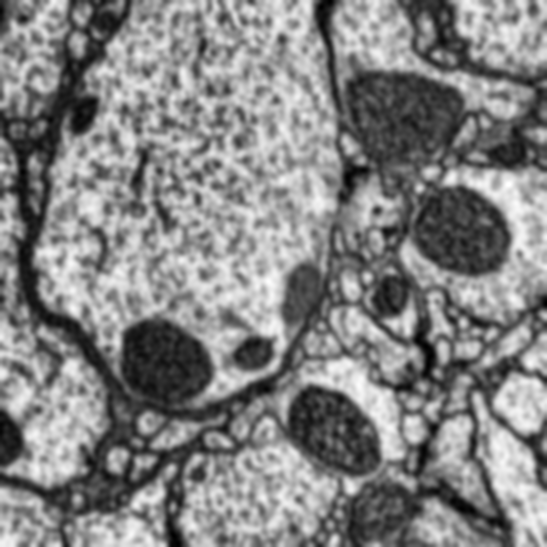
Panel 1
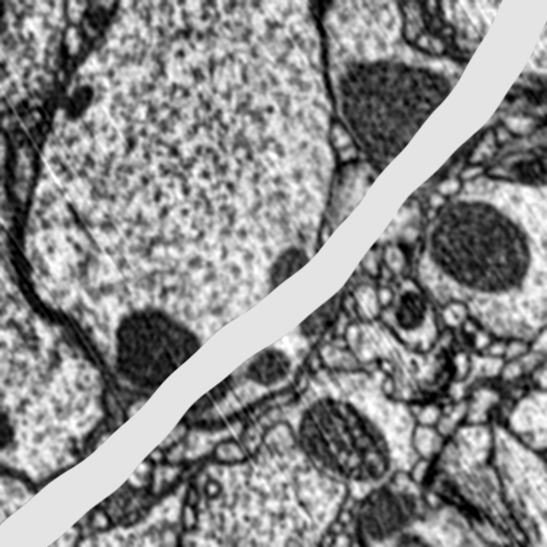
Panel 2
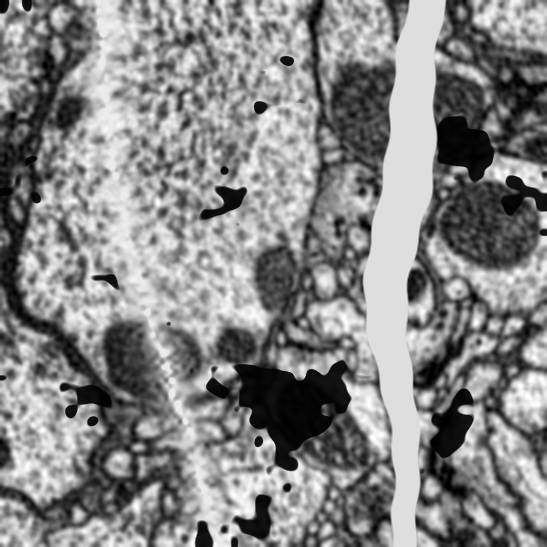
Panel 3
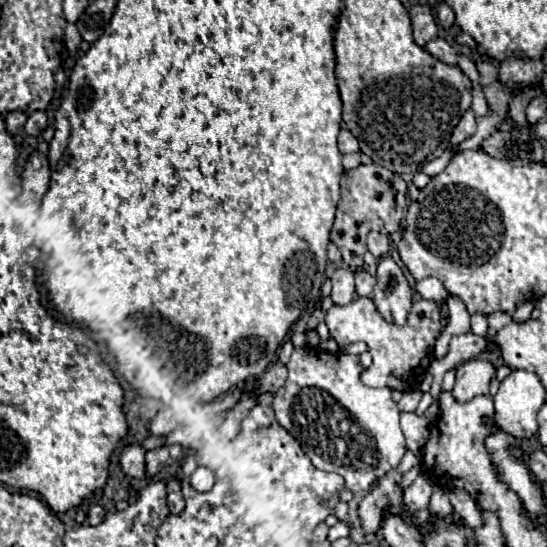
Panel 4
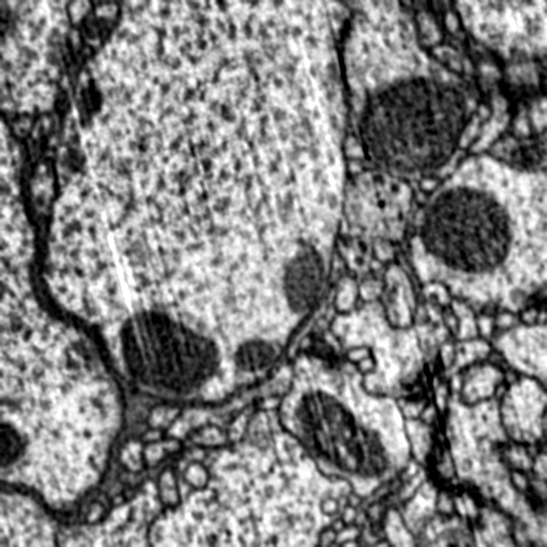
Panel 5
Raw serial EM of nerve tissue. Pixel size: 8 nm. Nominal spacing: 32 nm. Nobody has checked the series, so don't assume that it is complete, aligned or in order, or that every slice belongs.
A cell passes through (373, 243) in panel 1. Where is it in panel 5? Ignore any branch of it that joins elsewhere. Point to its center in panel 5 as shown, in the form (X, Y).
(387, 253)

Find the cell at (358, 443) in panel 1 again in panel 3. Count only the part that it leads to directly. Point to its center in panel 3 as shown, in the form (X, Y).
(339, 426)

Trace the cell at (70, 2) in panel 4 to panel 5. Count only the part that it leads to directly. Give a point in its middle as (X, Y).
(80, 8)

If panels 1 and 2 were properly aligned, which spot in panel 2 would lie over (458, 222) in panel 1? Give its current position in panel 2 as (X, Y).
(476, 238)

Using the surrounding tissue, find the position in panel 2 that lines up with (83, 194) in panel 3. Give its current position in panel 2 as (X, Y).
(92, 176)

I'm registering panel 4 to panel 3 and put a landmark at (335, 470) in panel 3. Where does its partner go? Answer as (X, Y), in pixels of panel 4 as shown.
(346, 473)

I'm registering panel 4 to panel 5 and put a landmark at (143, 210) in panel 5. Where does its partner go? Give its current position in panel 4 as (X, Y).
(138, 205)

